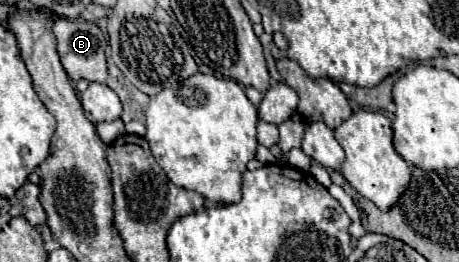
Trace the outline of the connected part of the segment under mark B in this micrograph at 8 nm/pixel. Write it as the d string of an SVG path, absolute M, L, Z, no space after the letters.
M58 18L54 20L54 26L52 26L52 34L56 38L56 50L58 50L58 56L60 56L60 62L66 70L66 74L78 82L80 78L86 78L90 82L106 82L106 76L108 76L108 68L106 68L106 56L104 56L104 50L106 50L106 38L102 34L102 30L92 24L92 22L86 22L86 20L68 20L68 18Z

